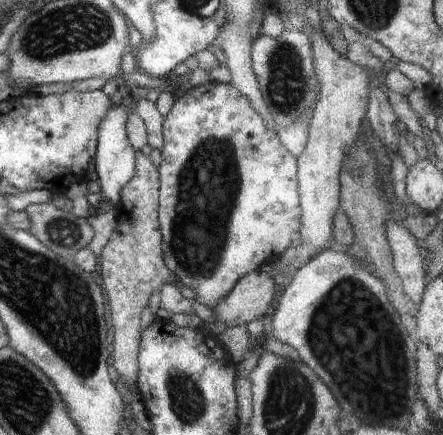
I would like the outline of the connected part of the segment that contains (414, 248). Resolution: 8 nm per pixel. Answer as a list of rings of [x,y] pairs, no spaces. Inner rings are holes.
[[[392,216],[387,221],[385,233],[391,248],[395,273],[403,284],[405,295],[418,306],[426,284],[424,251],[403,224],[395,224]]]

